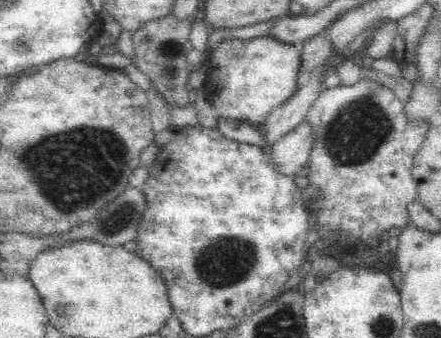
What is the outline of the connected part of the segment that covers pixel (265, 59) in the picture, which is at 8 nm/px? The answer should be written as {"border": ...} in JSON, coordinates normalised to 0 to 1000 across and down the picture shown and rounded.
{"border":[[[615,107],[503,118],[476,157],[481,169],[465,189],[481,183],[497,216],[472,296],[490,343],[503,343],[503,352],[590,376],[619,320],[644,308],[678,257],[680,154],[664,133],[630,124]]]}

